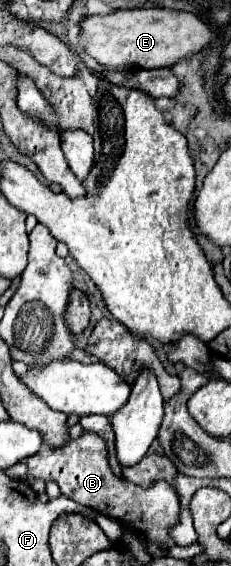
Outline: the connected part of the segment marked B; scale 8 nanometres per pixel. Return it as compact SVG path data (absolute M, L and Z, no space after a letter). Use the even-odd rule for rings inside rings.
M86 432L78 440L70 440L64 448L56 450L42 448L40 452L36 452L36 456L26 460L26 466L30 482L54 480L66 498L86 508L92 508L104 516L110 516L124 526L130 526L130 530L144 534L152 542L164 544L164 548L174 546L174 542L168 536L168 528L174 526L180 512L180 502L174 488L170 488L170 484L160 480L152 488L144 490L138 488L136 484L130 484L128 480L116 478L112 468L108 466L106 444L98 434Z

